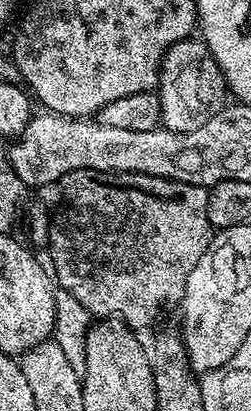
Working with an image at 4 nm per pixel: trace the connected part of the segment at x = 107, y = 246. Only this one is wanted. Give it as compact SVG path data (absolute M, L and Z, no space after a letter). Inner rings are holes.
M85 170L69 172L61 179L62 186L64 205L55 216L52 215L45 239L45 246L51 249L49 266L58 289L71 293L92 319L114 320L121 324L121 316L127 316L129 320L135 320L130 329L139 332L145 328L147 318L147 328L154 327L163 309L183 301L185 280L189 280L189 272L193 272L197 260L205 256L213 237L209 216L206 212L200 213L199 218L191 214L182 226L180 211L165 200L149 196L149 192L137 192L137 188L110 186L102 177ZM125 236L139 236L139 248L133 248L133 244L121 244L121 238L129 242Z

